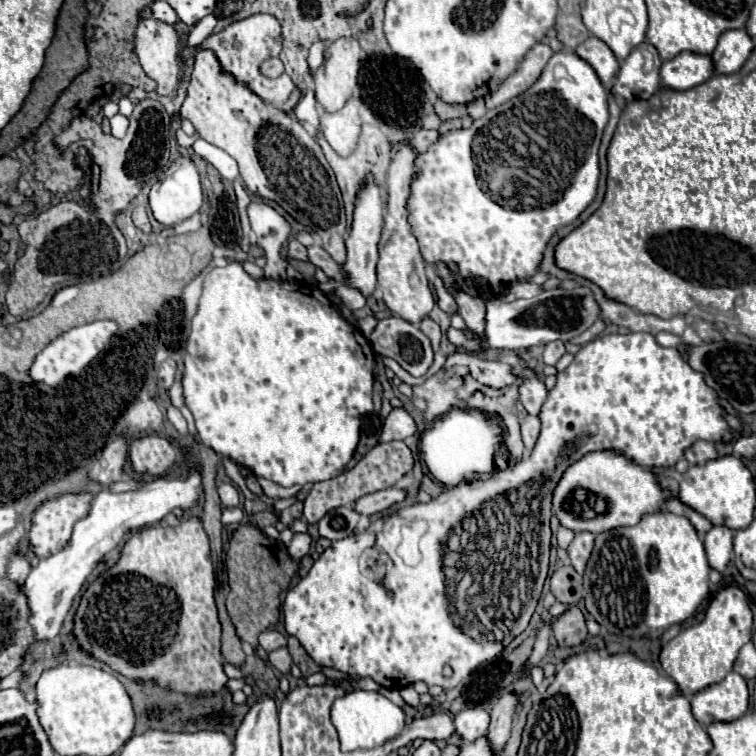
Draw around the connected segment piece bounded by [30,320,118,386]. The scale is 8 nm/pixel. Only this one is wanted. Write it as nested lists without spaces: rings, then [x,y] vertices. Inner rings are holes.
[[[98,320],[98,322],[90,322],[90,324],[84,324],[84,326],[78,326],[78,328],[72,328],[72,330],[64,332],[62,336],[58,336],[56,340],[52,340],[36,356],[36,362],[30,368],[30,376],[36,382],[58,386],[60,382],[66,380],[66,376],[78,374],[80,370],[84,370],[106,348],[106,344],[112,340],[112,336],[116,332],[118,332],[118,326],[112,320]]]

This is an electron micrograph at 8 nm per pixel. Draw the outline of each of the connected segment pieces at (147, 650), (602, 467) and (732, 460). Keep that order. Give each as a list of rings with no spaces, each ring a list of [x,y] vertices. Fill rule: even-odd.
[[[198,518],[184,520],[174,528],[148,526],[130,536],[120,550],[118,562],[106,572],[100,572],[82,594],[82,602],[72,620],[74,644],[86,656],[110,666],[132,682],[154,680],[160,688],[186,696],[214,696],[228,682],[220,652],[222,626],[214,602],[214,588],[216,576],[210,560],[210,544]]]
[[[590,452],[566,468],[564,476],[560,478],[560,482],[554,488],[552,512],[560,520],[560,524],[564,528],[570,528],[572,532],[588,530],[592,534],[600,534],[600,532],[606,532],[606,530],[612,530],[618,526],[638,524],[640,518],[644,516],[644,512],[650,514],[664,506],[664,494],[668,494],[668,492],[664,492],[656,484],[656,476],[650,470],[642,470],[640,466],[632,464],[626,456],[622,456],[618,452]]]
[[[734,454],[718,456],[706,464],[690,464],[680,478],[680,500],[706,516],[712,524],[720,522],[730,530],[740,530],[754,518],[754,478],[742,458]]]

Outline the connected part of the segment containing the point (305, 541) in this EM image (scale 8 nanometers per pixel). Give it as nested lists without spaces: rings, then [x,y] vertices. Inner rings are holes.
[[[294,534],[294,538],[292,538],[292,542],[290,542],[290,546],[288,546],[288,554],[296,560],[296,562],[300,562],[306,554],[310,552],[310,534]]]

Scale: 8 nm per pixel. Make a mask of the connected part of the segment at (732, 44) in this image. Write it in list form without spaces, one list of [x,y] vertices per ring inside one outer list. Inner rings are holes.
[[[728,30],[720,36],[716,50],[710,54],[714,64],[714,74],[732,74],[742,68],[746,58],[750,56],[754,42],[746,34],[746,30]]]

